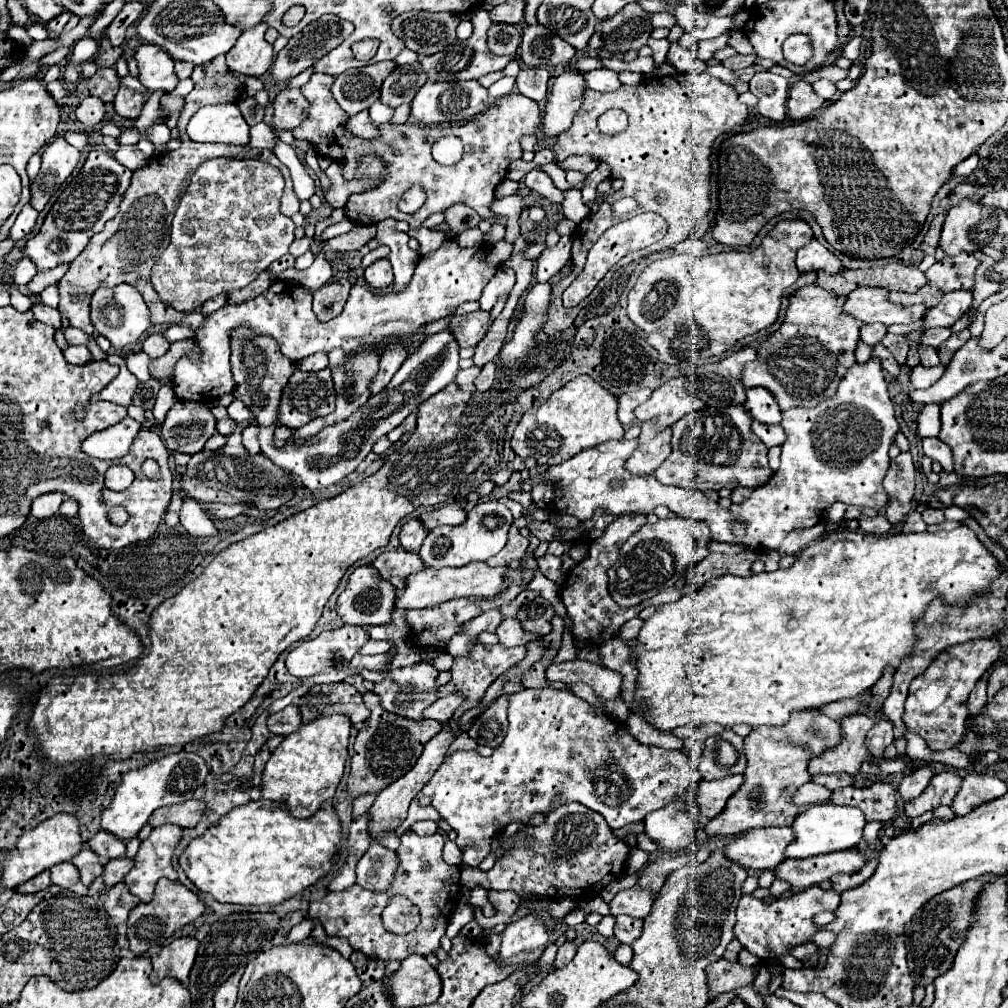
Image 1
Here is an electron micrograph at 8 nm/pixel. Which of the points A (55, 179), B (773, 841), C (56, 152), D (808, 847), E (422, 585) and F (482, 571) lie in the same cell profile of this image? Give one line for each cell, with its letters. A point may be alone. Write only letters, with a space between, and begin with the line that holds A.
A C
B
D
E F

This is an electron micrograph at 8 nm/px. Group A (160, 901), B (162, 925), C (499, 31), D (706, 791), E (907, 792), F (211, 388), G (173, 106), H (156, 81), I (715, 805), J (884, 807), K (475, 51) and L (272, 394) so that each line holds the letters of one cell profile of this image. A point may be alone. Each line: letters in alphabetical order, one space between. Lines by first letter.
A B
C
D I
E
F
G
H
J
K
L

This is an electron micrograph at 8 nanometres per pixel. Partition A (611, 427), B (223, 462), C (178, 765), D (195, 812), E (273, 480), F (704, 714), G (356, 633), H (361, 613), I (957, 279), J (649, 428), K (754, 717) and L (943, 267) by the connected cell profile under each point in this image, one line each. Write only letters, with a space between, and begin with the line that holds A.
A
B E
C
D
F K
G
H
I L
J

